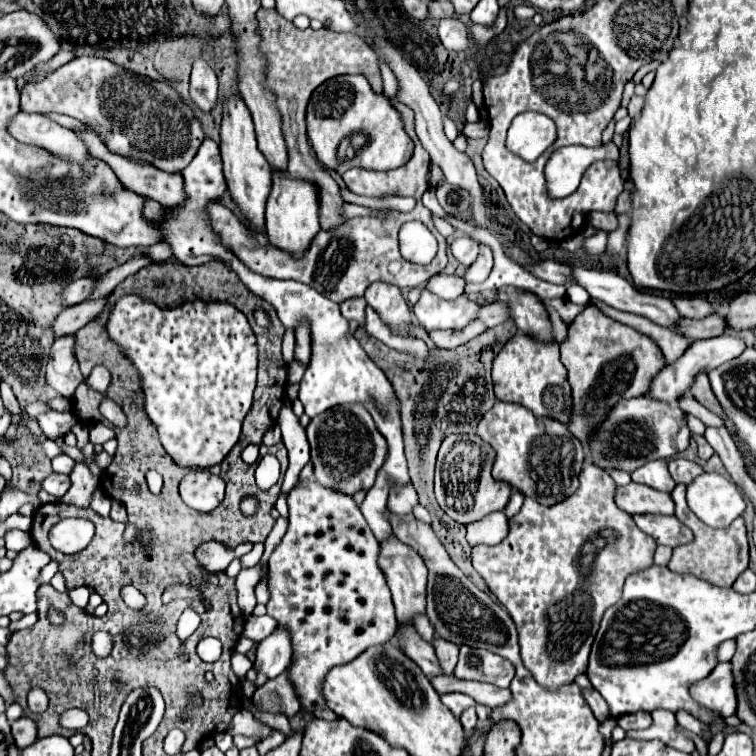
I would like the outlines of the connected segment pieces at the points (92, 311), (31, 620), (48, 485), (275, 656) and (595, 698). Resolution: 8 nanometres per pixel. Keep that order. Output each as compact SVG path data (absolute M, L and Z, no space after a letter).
M106 298L102 300L84 300L82 304L78 304L76 308L64 308L56 320L52 322L52 334L58 336L72 336L74 332L78 332L84 324L88 324L94 316L98 316L102 312L106 304Z
M26 614L26 616L22 616L18 622L10 622L8 630L10 630L10 632L16 632L16 630L30 628L30 626L34 626L34 624L36 624L36 614Z
M52 472L48 478L42 480L42 490L46 490L52 496L64 496L70 488L70 478L66 474L56 474Z
M276 628L268 638L264 638L256 648L254 668L266 678L276 678L288 668L288 656L292 656L292 646L288 644L288 632Z
M582 690L582 694L584 694L584 698L586 698L588 706L592 708L592 712L594 712L594 716L596 716L596 720L598 720L598 722L604 722L604 720L610 716L606 700L604 700L596 690Z

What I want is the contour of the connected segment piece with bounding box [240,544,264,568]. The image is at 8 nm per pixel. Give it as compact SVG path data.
M254 544L252 552L248 552L246 556L240 558L240 560L242 560L242 568L252 568L252 566L256 566L256 564L260 562L260 558L262 558L262 552L264 552L264 544Z

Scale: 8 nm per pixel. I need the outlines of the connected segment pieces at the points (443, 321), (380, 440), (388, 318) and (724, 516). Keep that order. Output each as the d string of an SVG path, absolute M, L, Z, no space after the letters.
M422 290L420 300L414 304L414 314L420 320L420 324L430 330L446 330L446 328L464 328L470 320L476 318L476 312L480 310L480 304L474 300L460 296L456 300L442 300L436 294Z
M344 404L340 408L330 408L328 412L322 412L310 420L306 434L310 442L310 462L318 484L348 496L356 494L358 490L372 488L376 472L388 456L388 444L384 436L376 432L374 420L364 406Z
M372 284L364 294L368 306L372 306L382 322L394 332L412 338L412 310L402 292L390 284Z
M704 472L688 484L688 506L704 524L724 528L742 516L746 502L732 480L716 472Z

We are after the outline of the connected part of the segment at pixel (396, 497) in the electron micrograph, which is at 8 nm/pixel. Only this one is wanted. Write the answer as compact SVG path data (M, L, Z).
M412 484L404 488L392 488L392 496L388 496L388 510L398 516L412 514L416 504L418 504L418 494L412 488Z

